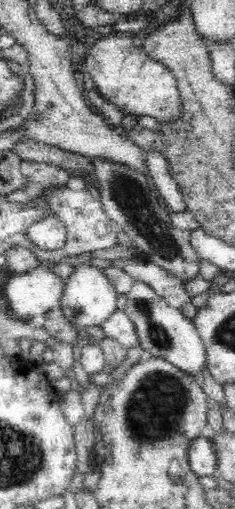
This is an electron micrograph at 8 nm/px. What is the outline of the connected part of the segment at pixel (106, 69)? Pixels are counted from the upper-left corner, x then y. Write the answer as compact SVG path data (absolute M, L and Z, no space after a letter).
M110 33L87 51L82 72L92 77L95 89L114 103L124 114L149 115L159 121L176 118L180 114L179 93L171 70L156 62L128 34Z

